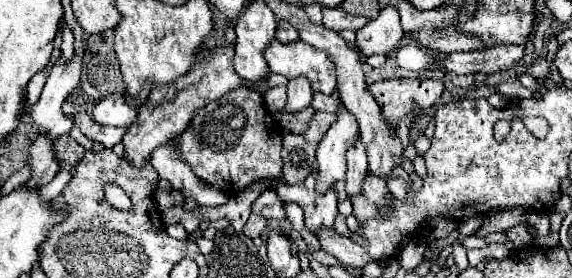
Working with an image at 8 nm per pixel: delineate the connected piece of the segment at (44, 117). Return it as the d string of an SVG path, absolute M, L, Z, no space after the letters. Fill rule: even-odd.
M75 53L71 59L65 59L61 55L49 69L49 77L45 81L39 101L31 105L33 123L51 137L69 133L73 127L71 117L61 113L61 105L69 97L69 93L79 85L81 63L83 63L83 53L79 55Z

